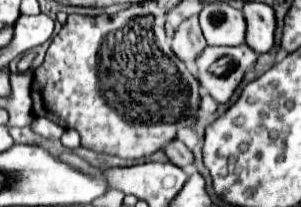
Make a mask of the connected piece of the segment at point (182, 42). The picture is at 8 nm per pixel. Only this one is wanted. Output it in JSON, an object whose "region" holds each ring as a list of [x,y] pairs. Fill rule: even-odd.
{"region":[[[197,16],[185,20],[185,22],[177,28],[177,32],[175,32],[175,36],[173,36],[172,50],[175,52],[175,56],[177,56],[181,62],[185,62],[189,68],[195,66],[195,60],[197,60],[197,56],[203,52],[205,46],[207,46],[207,42],[205,42],[205,38],[203,38],[203,34],[201,34]]]}

